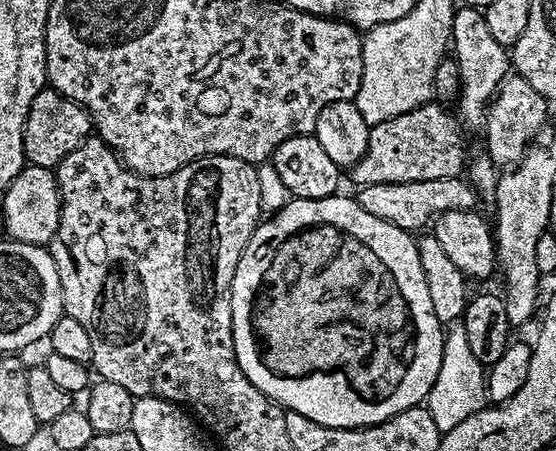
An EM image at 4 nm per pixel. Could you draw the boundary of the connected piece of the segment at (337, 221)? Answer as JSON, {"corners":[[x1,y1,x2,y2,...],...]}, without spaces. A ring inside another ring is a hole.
{"corners":[[341,196,291,199,280,211,266,216,258,224,235,267,233,287,229,291,233,316,233,346,243,375,282,409,307,415,307,419,315,419,315,423,323,423,323,427,361,429,364,425,378,425,403,411,420,406,428,398,435,383,435,375,439,375,445,334,435,311,431,311,431,295,427,295,427,279,423,279,423,263,419,263,414,234,383,219,375,219,375,215,367,215,367,211,363,211,363,207,359,207,359,203,352,196]]}

